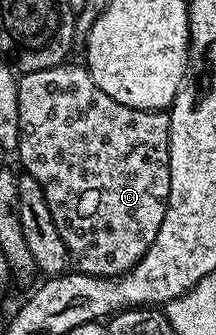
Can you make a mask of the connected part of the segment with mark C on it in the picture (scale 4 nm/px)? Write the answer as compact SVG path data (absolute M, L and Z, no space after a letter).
M64 64L54 66L41 72L29 72L18 79L18 107L20 109L20 142L17 158L23 161L22 169L41 184L45 192L45 200L49 204L49 212L53 216L53 224L57 224L57 232L61 232L61 240L65 240L65 248L69 262L80 274L97 276L98 278L116 278L119 274L131 270L145 256L149 244L157 240L157 232L161 228L161 220L165 220L167 201L169 200L169 128L171 119L161 110L138 110L125 104L117 104L113 96L105 96L97 84L93 84L91 73L82 65Z

